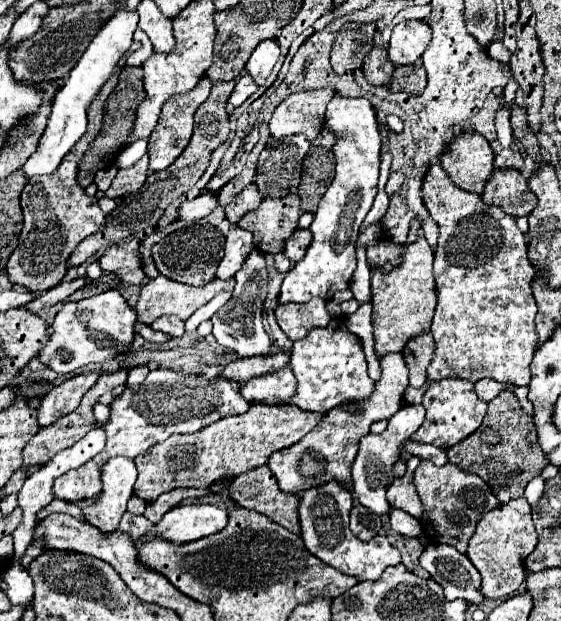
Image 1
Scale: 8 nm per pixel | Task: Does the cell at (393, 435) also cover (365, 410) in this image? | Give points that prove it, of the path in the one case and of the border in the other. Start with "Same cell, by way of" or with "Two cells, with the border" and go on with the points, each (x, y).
Two cells, with the border (389, 420), (400, 410), (400, 408), (404, 404)

